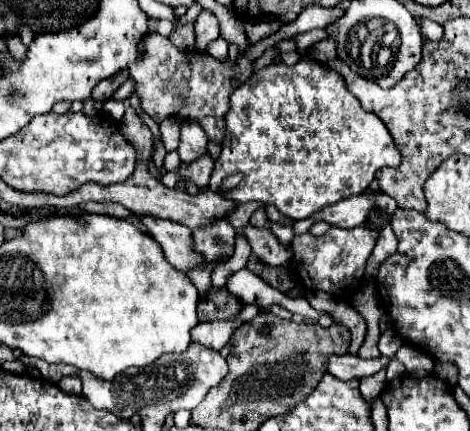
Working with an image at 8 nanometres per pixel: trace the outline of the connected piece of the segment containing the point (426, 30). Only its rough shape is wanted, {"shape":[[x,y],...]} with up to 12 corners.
{"shape":[[417,20],[421,34],[428,40],[439,40],[444,32],[441,24]]}

